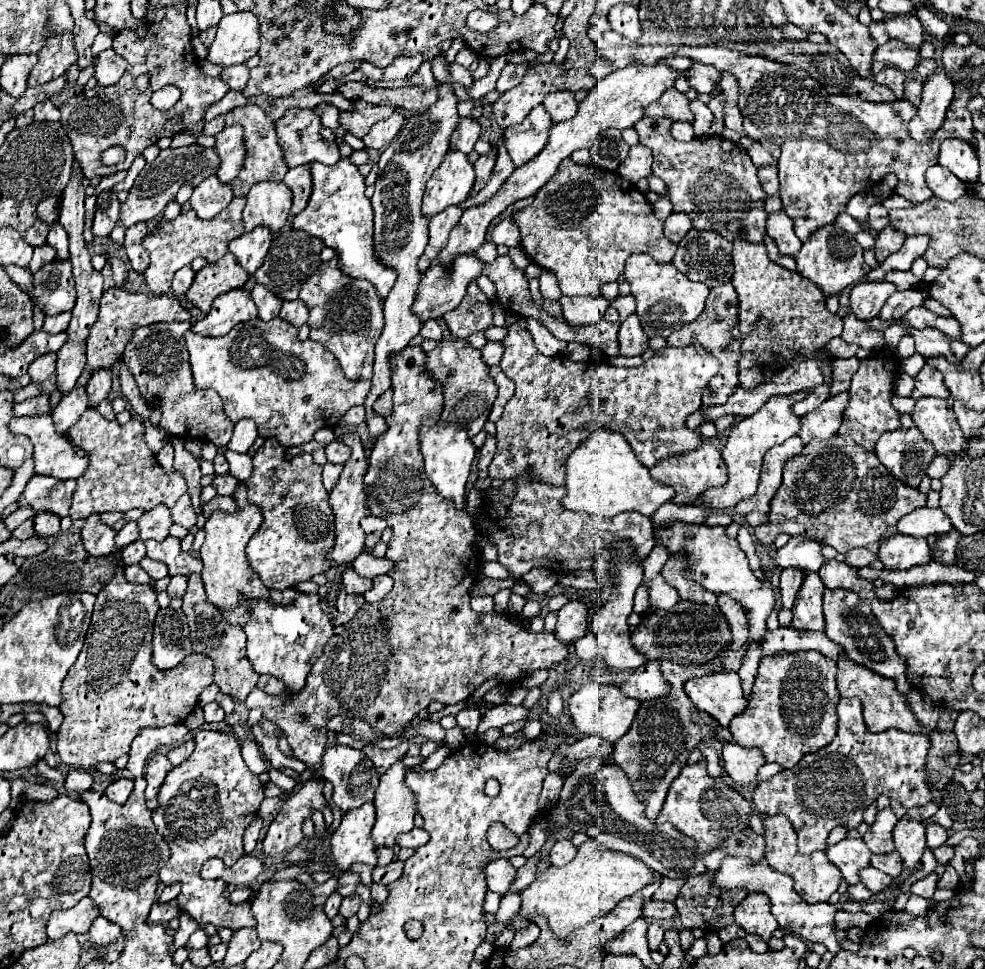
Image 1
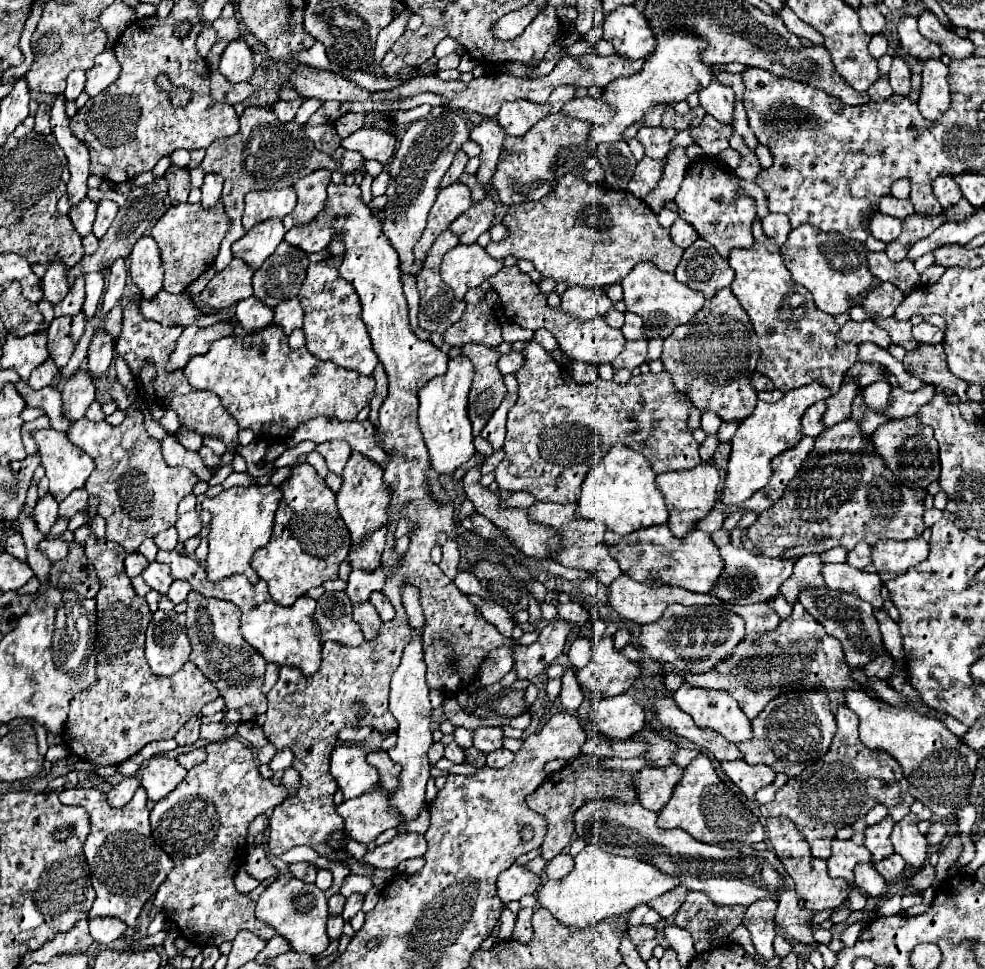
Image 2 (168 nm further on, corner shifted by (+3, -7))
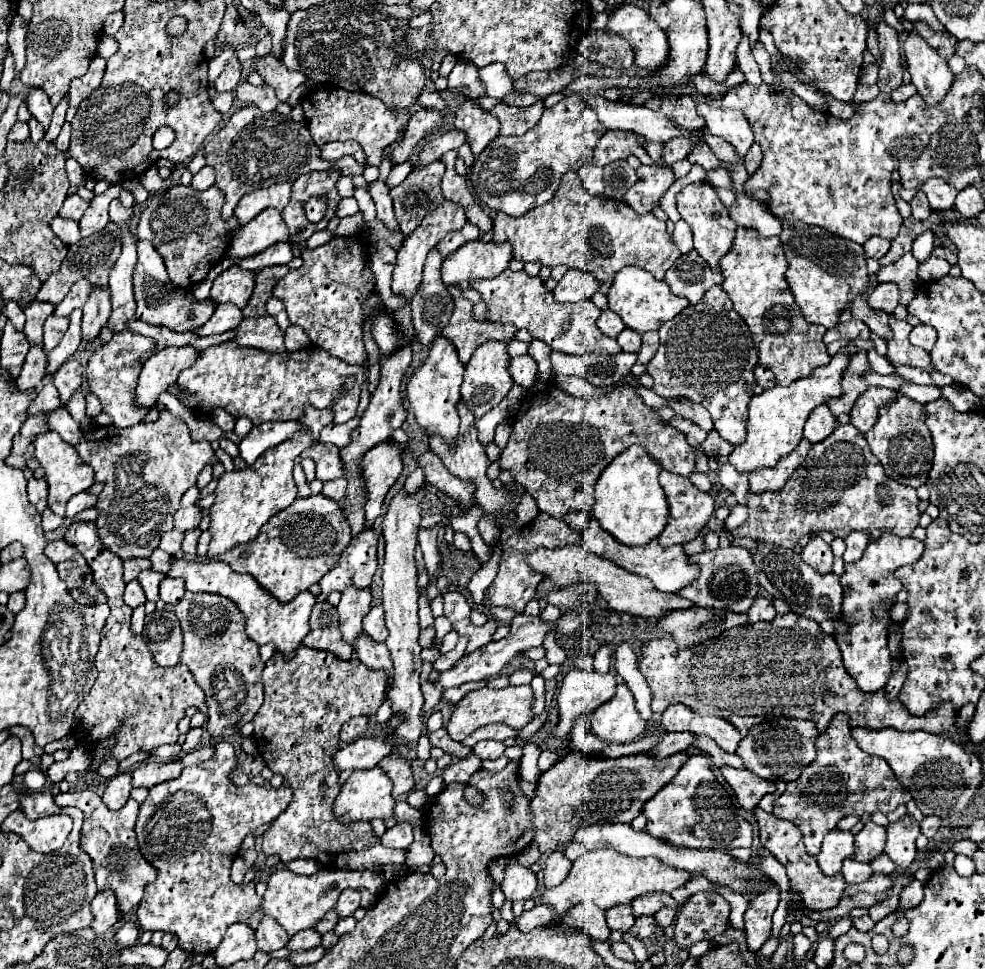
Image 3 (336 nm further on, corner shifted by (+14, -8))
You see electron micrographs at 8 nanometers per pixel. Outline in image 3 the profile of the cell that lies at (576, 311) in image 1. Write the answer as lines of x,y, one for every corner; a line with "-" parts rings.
573,269
567,271
563,279
557,283
557,287
553,289
553,297
555,301
561,303
577,303
591,299
597,291
599,291
599,281
595,277
589,277
589,273
577,273

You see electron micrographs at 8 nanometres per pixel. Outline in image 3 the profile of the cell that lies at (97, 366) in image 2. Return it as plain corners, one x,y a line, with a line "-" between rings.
93,289
87,303
83,305
83,343
91,345
99,339
103,325
111,313
111,301
107,289

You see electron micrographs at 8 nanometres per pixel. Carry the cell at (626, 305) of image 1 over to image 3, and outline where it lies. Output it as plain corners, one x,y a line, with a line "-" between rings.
625,327
625,329
617,335
617,343
621,345
623,351
633,351
633,353
637,353
639,347
641,347
641,335
639,335
639,333
633,333
633,329

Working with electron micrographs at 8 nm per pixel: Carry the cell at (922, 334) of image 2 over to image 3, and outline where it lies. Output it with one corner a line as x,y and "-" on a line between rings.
917,325
913,327
913,331
909,333
909,341
917,347
923,347
925,351
931,351
933,345
935,345
935,339
937,339
937,331
929,325

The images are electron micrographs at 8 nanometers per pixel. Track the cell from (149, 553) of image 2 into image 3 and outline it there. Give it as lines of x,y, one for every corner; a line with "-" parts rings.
155,549
151,555
149,555
149,561
151,561
151,569
153,571
163,571
167,573
169,571
169,553
161,551
161,549

